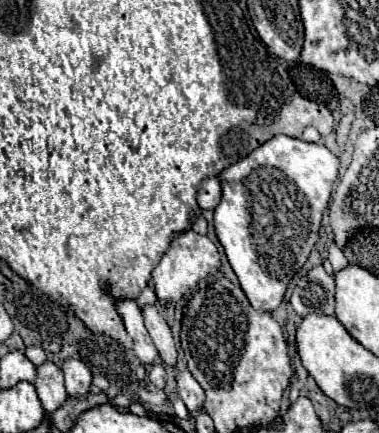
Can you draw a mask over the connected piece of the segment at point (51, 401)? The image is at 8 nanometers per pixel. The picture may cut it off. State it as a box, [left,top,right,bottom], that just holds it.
[34,361,68,411]

